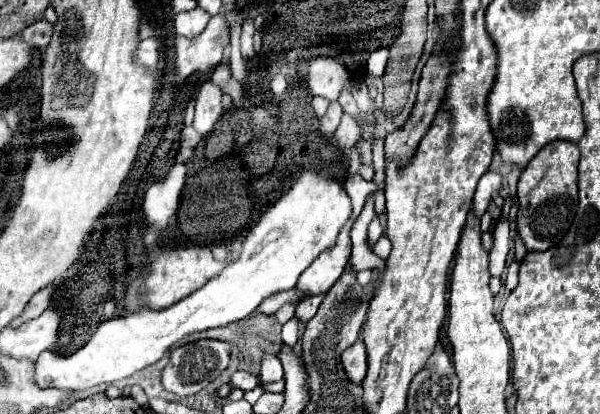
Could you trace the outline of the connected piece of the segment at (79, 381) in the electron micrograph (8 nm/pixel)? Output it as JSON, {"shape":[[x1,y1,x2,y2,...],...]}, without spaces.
{"shape":[[311,170,297,172,291,190,283,194,283,198,247,232,239,258,229,262,223,272,169,308,143,308,129,316,99,324,93,336,67,356,57,350,41,352,35,360,35,384,41,388,61,388,71,392,99,384,113,384,155,364,163,358,167,348,191,332,219,328,247,318,267,296,291,290,303,270,307,270,325,248,335,244,337,234,349,216,351,200,339,182,327,180]]}

